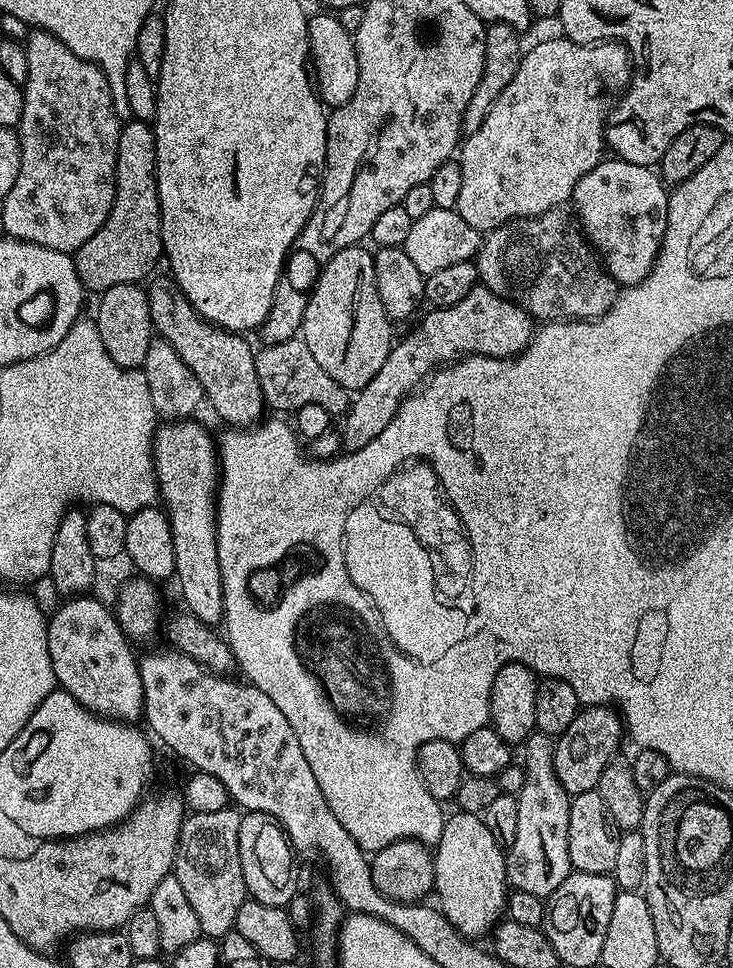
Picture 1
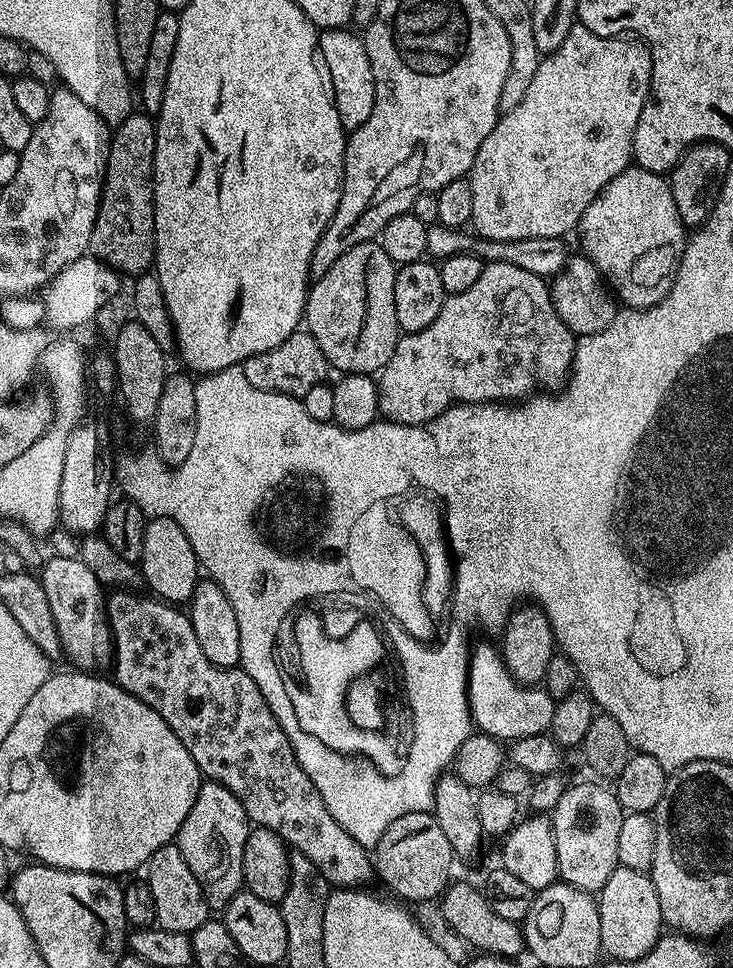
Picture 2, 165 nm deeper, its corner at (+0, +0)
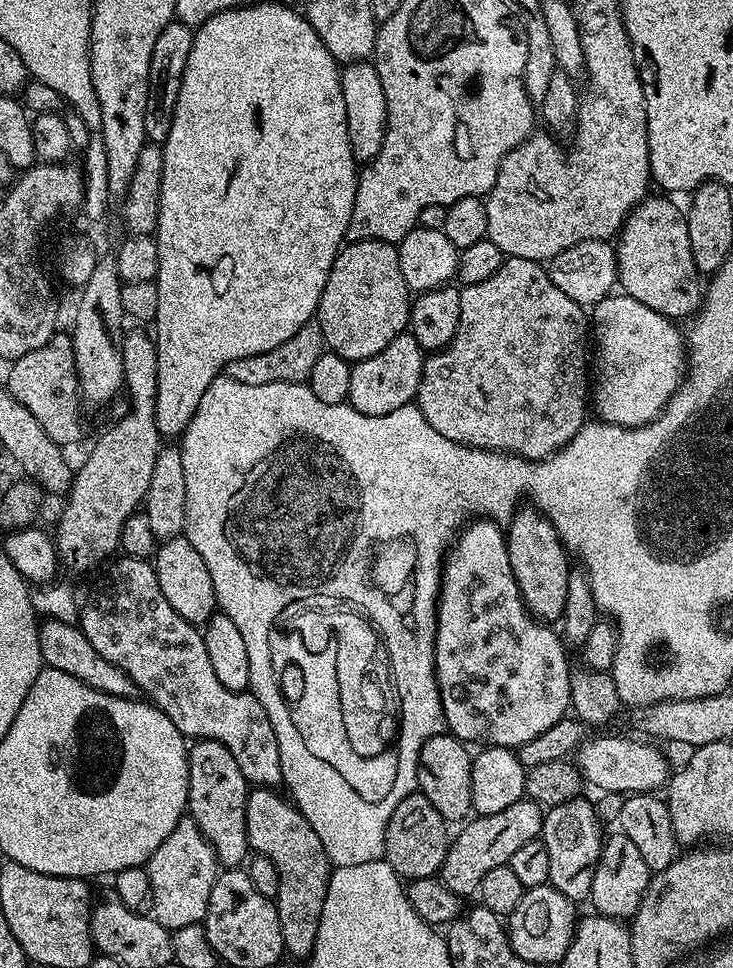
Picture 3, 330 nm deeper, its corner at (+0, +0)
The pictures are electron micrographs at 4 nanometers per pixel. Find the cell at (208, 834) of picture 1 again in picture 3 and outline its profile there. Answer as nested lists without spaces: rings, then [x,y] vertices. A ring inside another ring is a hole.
[[[196,740],[188,750],[188,806],[187,815],[198,822],[205,838],[212,843],[217,865],[225,869],[239,868],[249,859],[246,834],[246,802],[250,785],[238,770],[234,754],[217,740]]]

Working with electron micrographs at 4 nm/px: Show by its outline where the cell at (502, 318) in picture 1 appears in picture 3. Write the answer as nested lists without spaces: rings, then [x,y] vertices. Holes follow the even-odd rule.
[[[507,257],[504,264],[500,267],[491,278],[486,278],[485,282],[465,285],[460,291],[459,298],[460,321],[458,322],[458,330],[454,334],[454,338],[448,345],[440,349],[438,352],[431,353],[424,361],[424,369],[421,372],[421,382],[417,388],[414,403],[419,408],[420,413],[426,418],[426,422],[430,422],[430,426],[434,426],[434,430],[438,430],[438,434],[442,434],[442,438],[450,438],[459,444],[468,444],[472,448],[489,448],[492,452],[510,452],[514,456],[521,456],[527,460],[544,460],[547,456],[553,456],[555,452],[566,447],[574,438],[574,434],[578,434],[578,430],[584,427],[586,417],[584,415],[590,412],[590,320],[586,315],[585,309],[578,303],[574,302],[550,281],[547,269],[539,262],[524,258]]]

